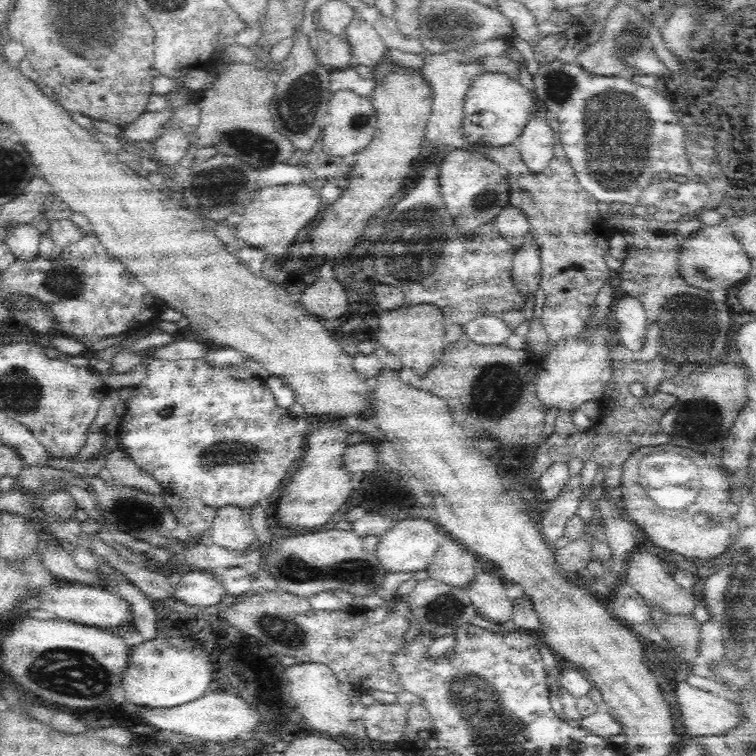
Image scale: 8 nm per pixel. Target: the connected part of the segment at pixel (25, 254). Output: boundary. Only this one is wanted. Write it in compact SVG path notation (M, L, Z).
M10 224L6 242L15 261L31 264L39 256L40 231L31 224Z

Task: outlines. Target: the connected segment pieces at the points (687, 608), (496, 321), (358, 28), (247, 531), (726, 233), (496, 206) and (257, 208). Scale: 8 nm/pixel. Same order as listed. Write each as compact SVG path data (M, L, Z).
M637 545L634 551L636 552L628 559L628 564L625 564L626 580L648 608L658 609L672 615L693 615L698 598L694 598L694 594L686 593L671 577L662 561L662 553L654 549L638 551Z
M479 316L463 325L463 334L472 342L482 346L502 345L510 336L514 336L510 327L497 316Z
M357 15L348 24L344 39L350 45L351 60L354 65L375 67L387 50L376 29Z
M237 506L218 508L208 532L210 541L232 552L246 552L250 546L256 546L254 529L247 512Z
M704 226L690 238L681 240L678 254L678 272L685 281L704 291L722 289L727 291L732 286L739 286L754 271L750 258L744 252L740 241L734 238L733 232L724 226Z
M452 150L441 160L439 174L442 202L464 236L472 236L472 232L482 224L494 223L496 216L509 204L508 174L478 152Z
M280 184L258 190L254 200L246 206L246 218L236 228L236 236L248 246L268 248L272 256L282 256L290 250L298 234L308 228L320 216L320 198L312 186L302 184Z

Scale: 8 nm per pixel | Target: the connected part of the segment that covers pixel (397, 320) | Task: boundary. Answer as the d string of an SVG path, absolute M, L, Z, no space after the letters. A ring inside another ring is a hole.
M378 284L374 288L376 300L382 306L382 314L377 317L375 338L388 352L398 356L404 368L412 369L416 376L426 376L434 362L442 356L445 342L443 313L433 304L416 304L406 307L403 292L388 284Z

